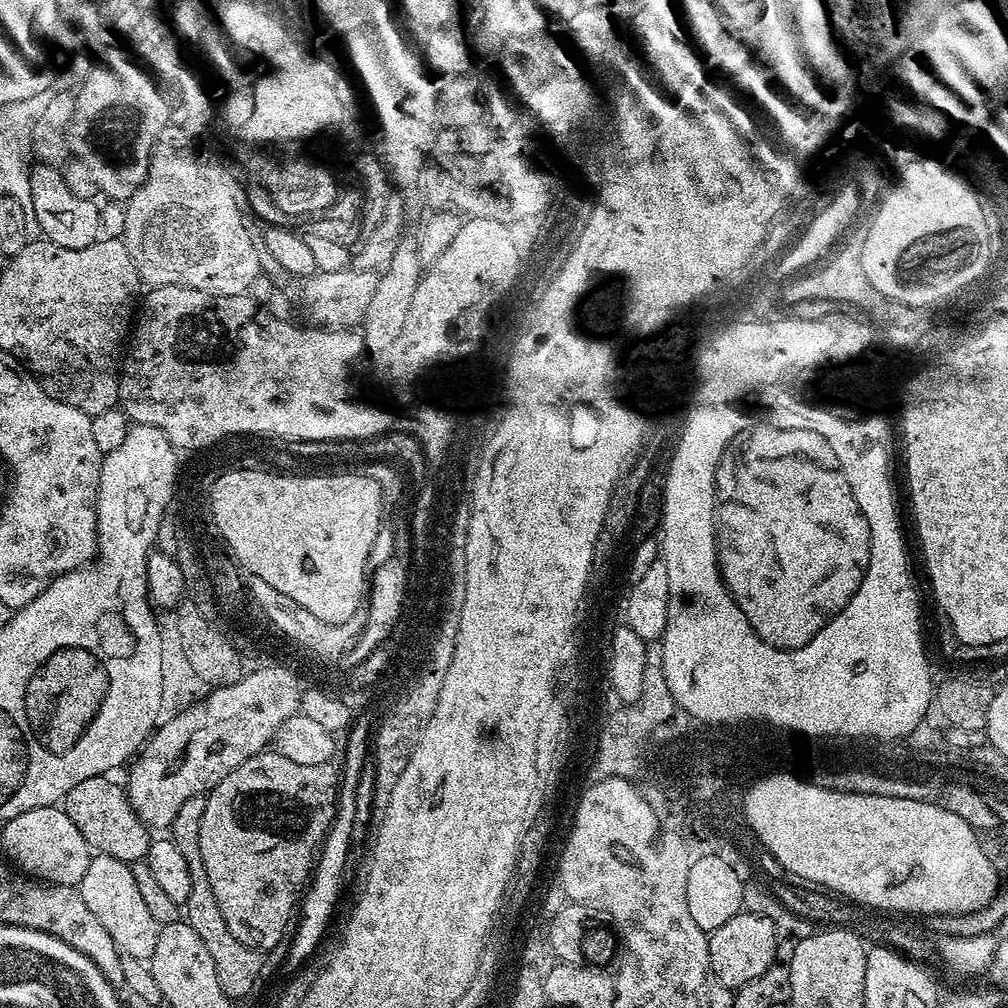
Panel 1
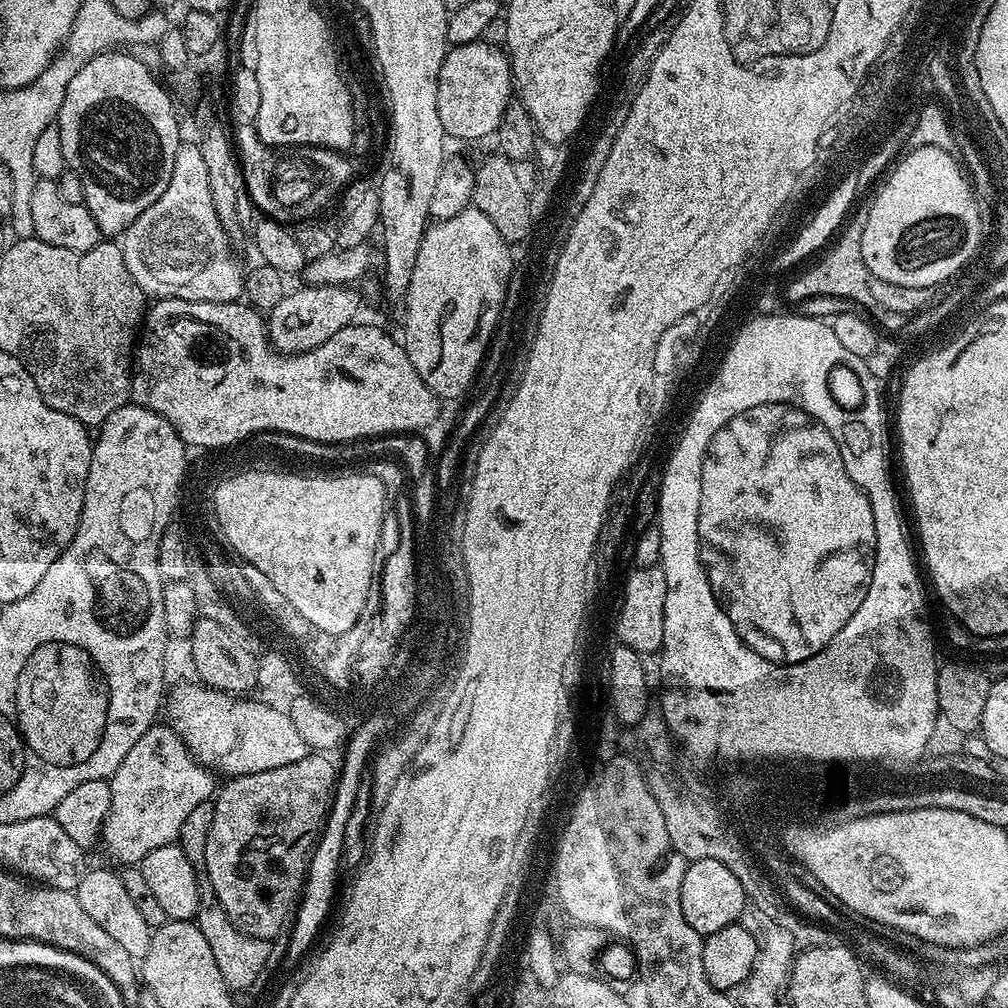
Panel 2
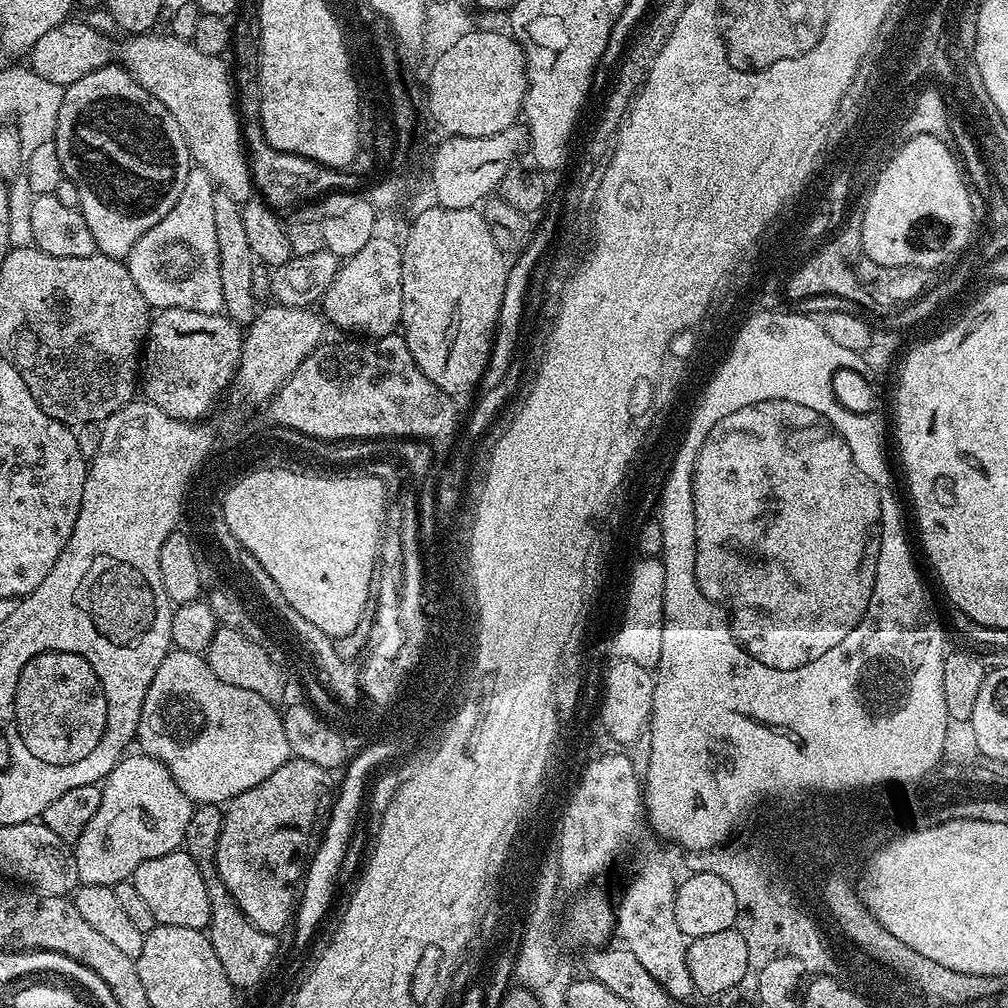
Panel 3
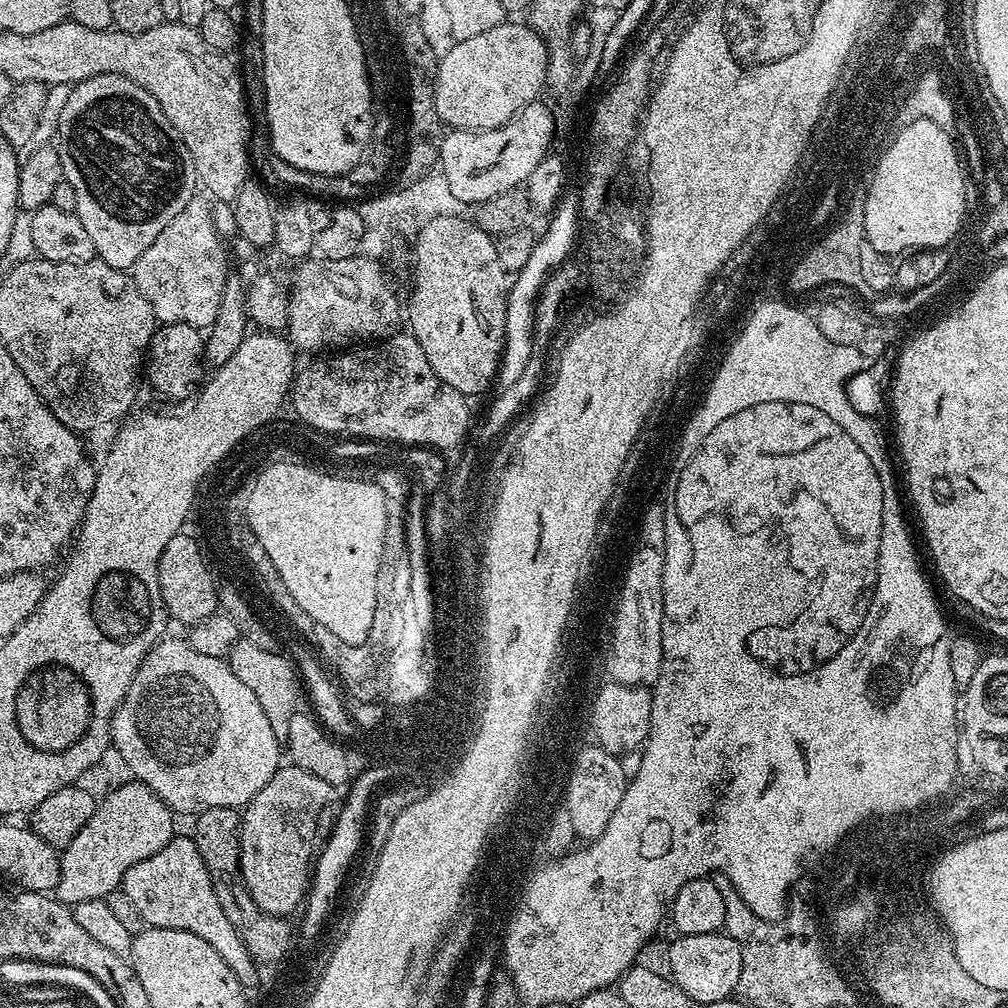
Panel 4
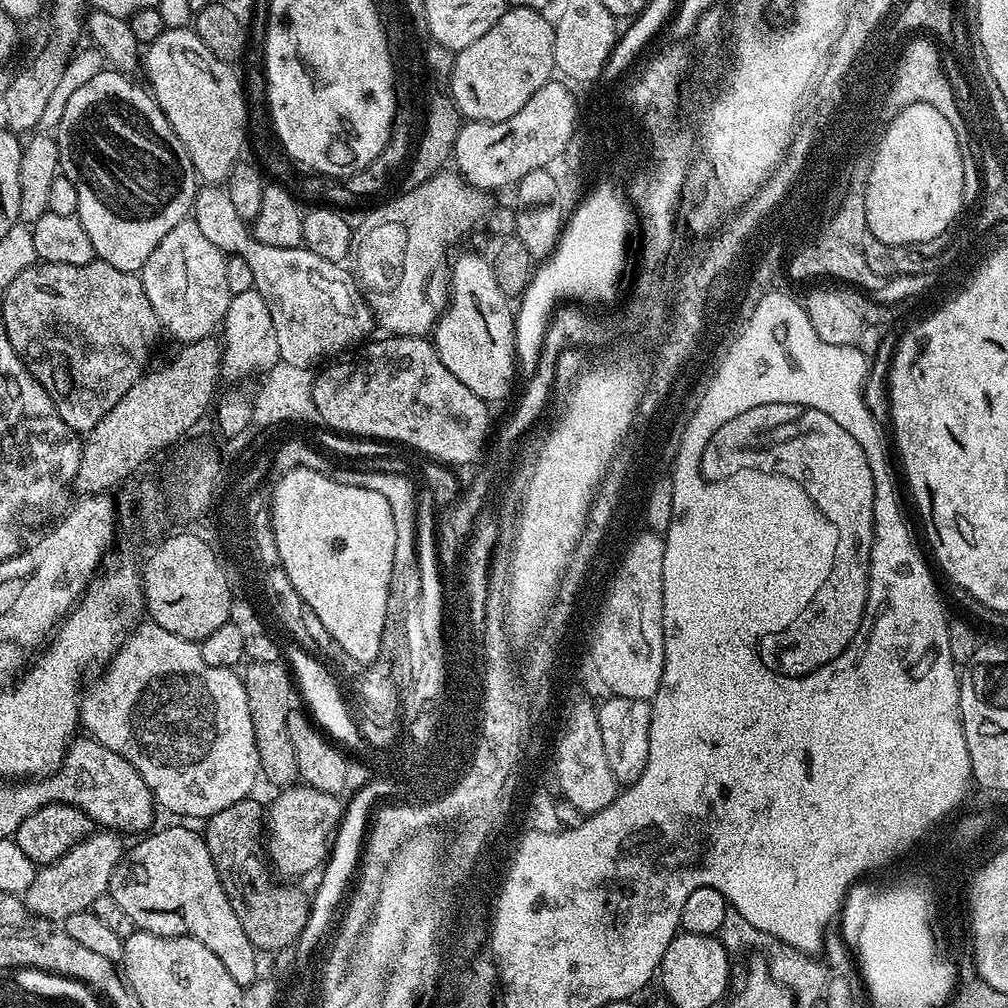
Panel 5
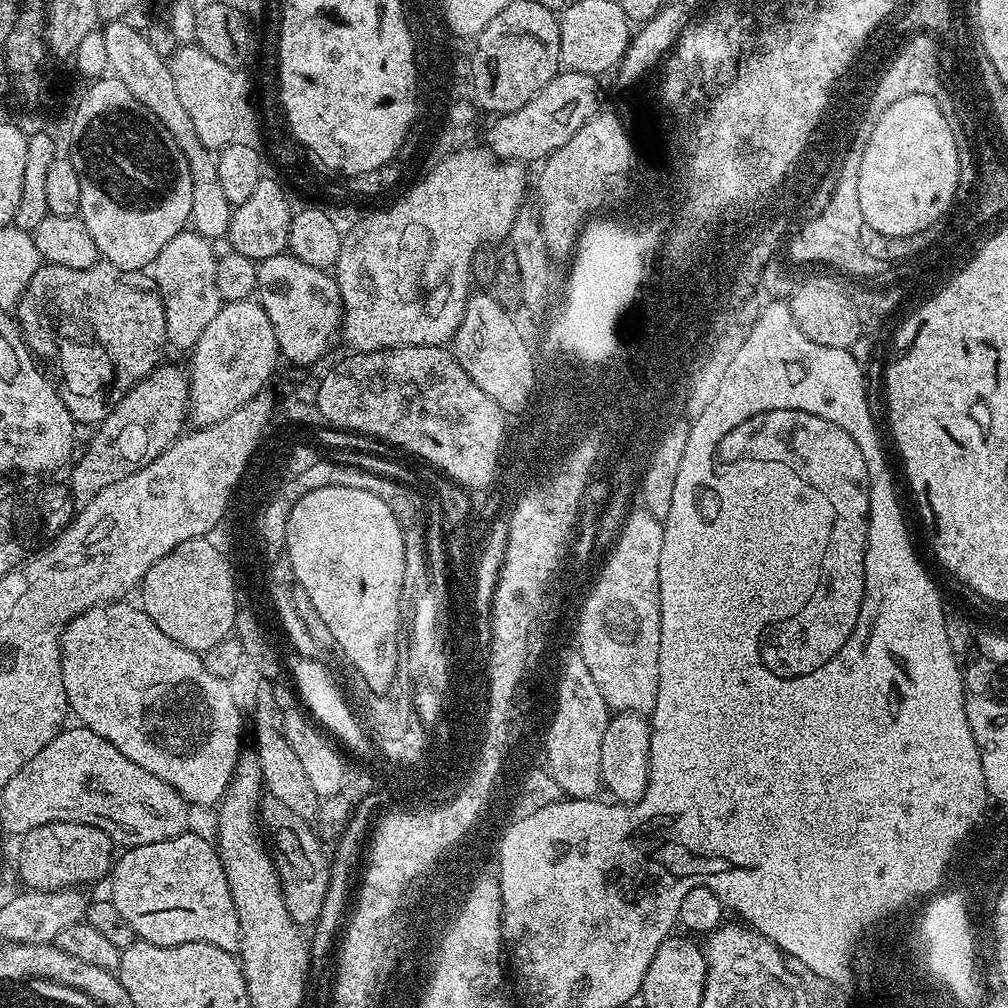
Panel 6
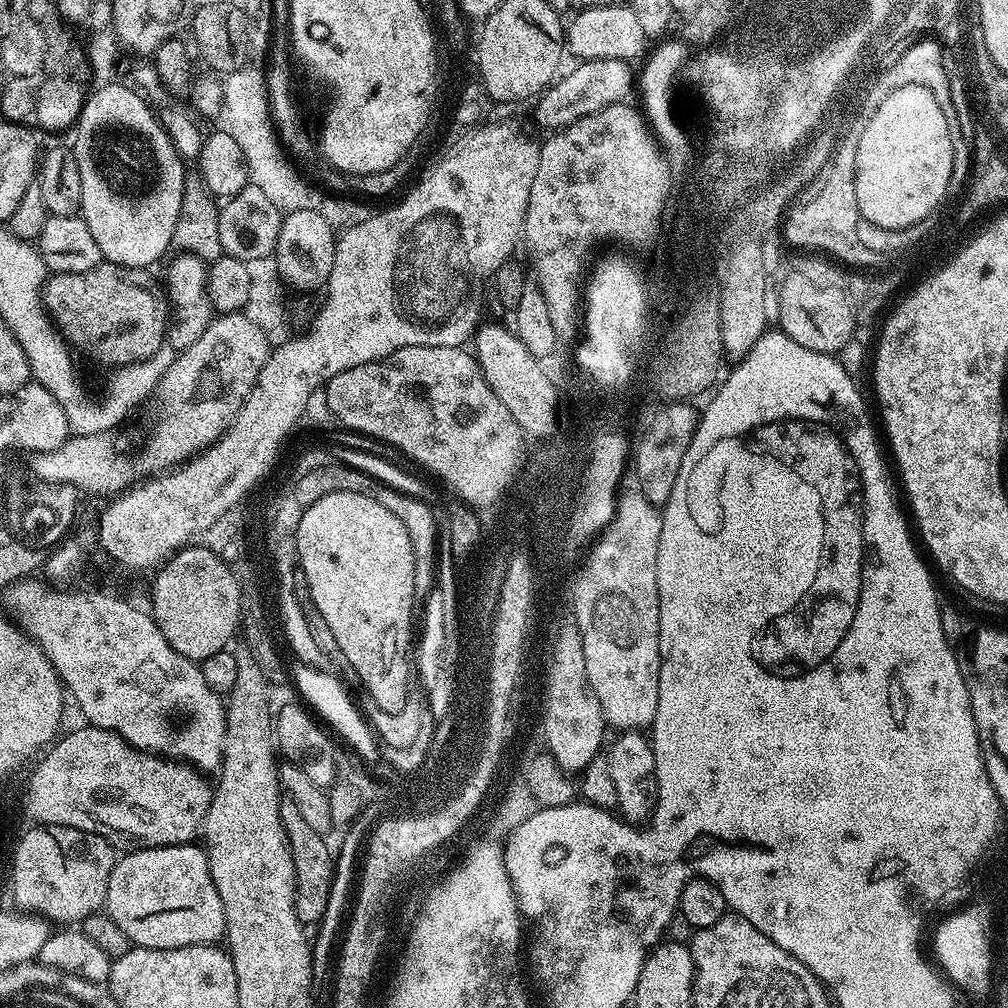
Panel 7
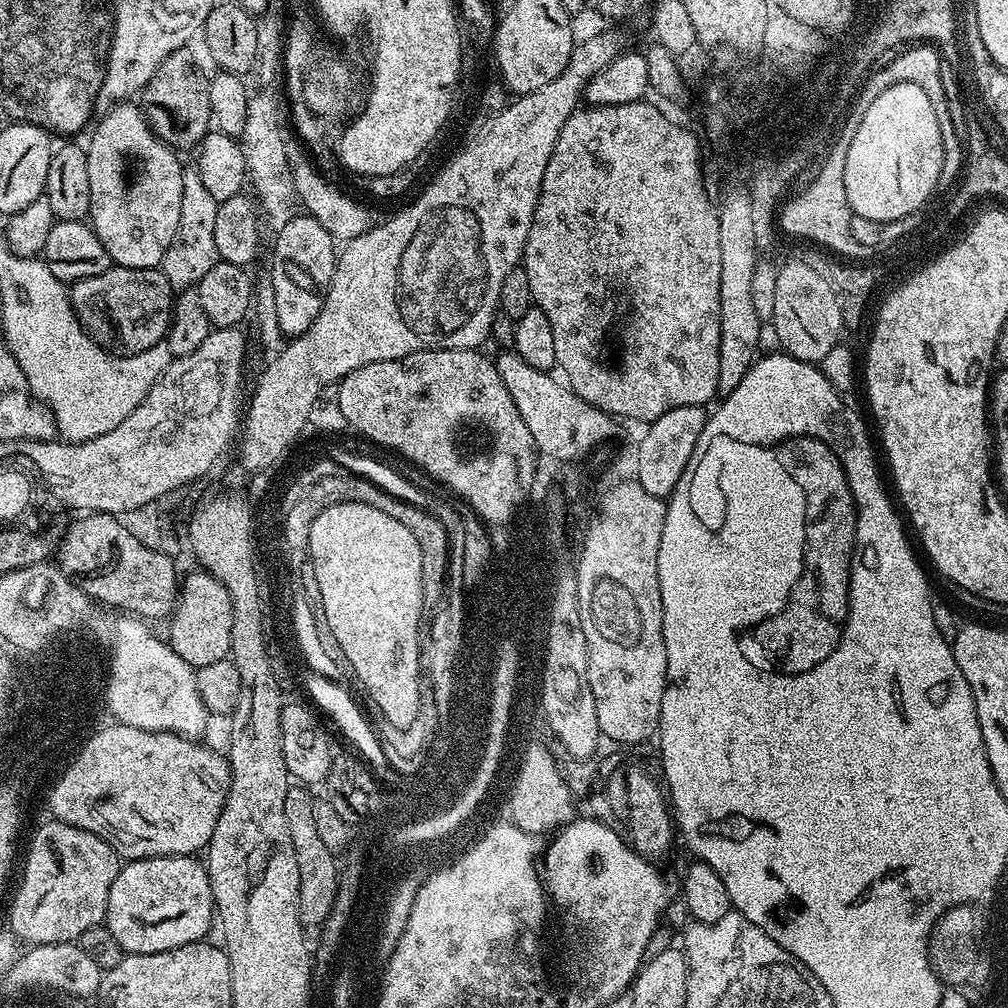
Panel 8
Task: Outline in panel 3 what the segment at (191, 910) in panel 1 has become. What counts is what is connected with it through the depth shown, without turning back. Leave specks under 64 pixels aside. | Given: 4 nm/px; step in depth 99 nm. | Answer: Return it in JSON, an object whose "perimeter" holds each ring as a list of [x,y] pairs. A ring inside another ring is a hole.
{"perimeter":[[[202,804],[193,807],[182,848],[190,854],[190,858],[194,858],[202,874],[202,882],[206,882],[206,894],[210,898],[210,922],[206,935],[214,946],[214,954],[218,954],[218,960],[224,962],[232,980],[238,984],[251,984],[259,979],[269,957],[272,956],[273,944],[272,940],[269,940],[272,933],[258,930],[258,926],[245,918],[240,907],[234,902],[230,890],[226,890],[226,882],[222,882],[216,865],[216,847],[223,825],[224,812],[221,805]]]}

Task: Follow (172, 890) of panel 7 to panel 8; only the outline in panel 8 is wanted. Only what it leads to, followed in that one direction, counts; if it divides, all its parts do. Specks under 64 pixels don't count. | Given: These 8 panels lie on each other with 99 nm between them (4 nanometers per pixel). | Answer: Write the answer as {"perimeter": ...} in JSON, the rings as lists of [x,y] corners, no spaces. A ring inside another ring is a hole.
{"perimeter":[[[148,856],[144,860],[129,860],[121,867],[108,895],[106,927],[122,946],[125,954],[158,954],[162,950],[174,950],[178,946],[194,944],[214,928],[214,905],[208,881],[208,870],[191,856]]]}

